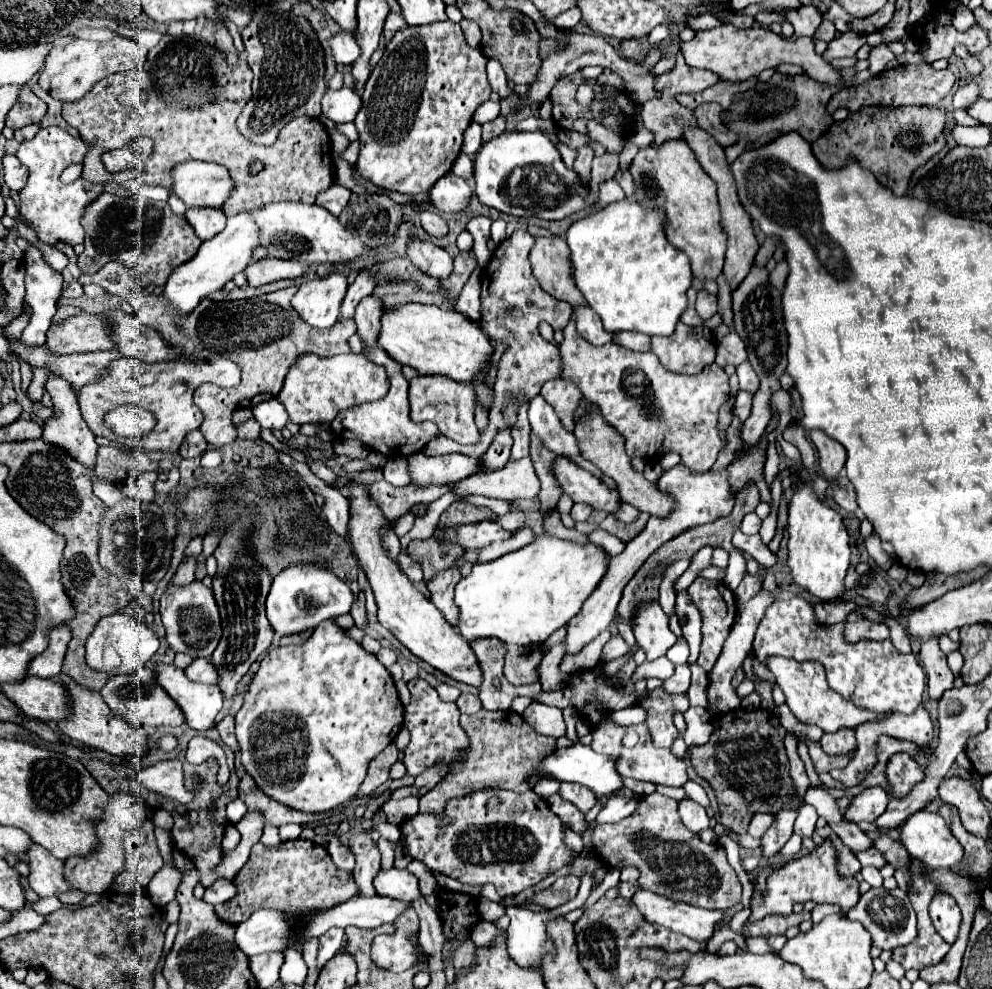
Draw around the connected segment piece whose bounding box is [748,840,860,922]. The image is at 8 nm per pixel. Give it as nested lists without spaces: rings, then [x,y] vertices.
[[[824,840],[824,844],[816,846],[808,856],[802,856],[798,860],[792,860],[784,864],[782,868],[776,868],[774,874],[768,878],[768,892],[764,898],[758,894],[752,896],[752,909],[748,921],[753,922],[764,918],[766,914],[790,914],[792,906],[796,902],[808,902],[814,900],[816,904],[830,902],[842,906],[842,912],[848,912],[854,908],[860,900],[858,882],[854,878],[840,878],[836,872],[836,850],[830,840]]]

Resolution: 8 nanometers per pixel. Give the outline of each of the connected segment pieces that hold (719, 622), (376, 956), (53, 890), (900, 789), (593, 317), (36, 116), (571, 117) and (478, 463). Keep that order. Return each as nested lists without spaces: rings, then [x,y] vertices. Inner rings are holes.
[[[696,578],[686,592],[688,592],[690,600],[696,604],[696,608],[702,612],[702,652],[700,652],[698,664],[706,672],[710,672],[714,668],[714,662],[718,660],[718,654],[722,652],[726,634],[730,634],[730,626],[736,620],[736,598],[724,582],[706,580],[706,578]]]
[[[406,910],[406,914],[402,914],[402,918],[394,922],[394,926],[396,930],[392,934],[382,934],[374,938],[372,960],[390,972],[404,972],[418,964],[422,964],[422,970],[428,970],[428,954],[422,950],[418,940],[410,938],[418,938],[418,914],[414,910]]]
[[[32,844],[30,850],[26,852],[28,856],[28,866],[30,866],[30,874],[28,878],[28,886],[40,896],[56,896],[58,892],[66,892],[70,890],[70,886],[66,886],[66,878],[64,878],[64,862],[50,856],[46,848],[42,848],[40,844]]]
[[[894,754],[892,760],[888,762],[886,776],[892,788],[892,796],[900,798],[906,796],[918,782],[922,782],[924,772],[908,754]]]
[[[578,306],[574,308],[574,316],[576,316],[576,326],[578,326],[578,334],[588,340],[594,346],[602,346],[602,344],[610,344],[614,342],[614,334],[606,332],[602,328],[602,320],[598,318],[598,314],[594,314],[594,310]]]
[[[24,86],[18,94],[16,104],[6,114],[6,126],[18,130],[24,128],[26,124],[38,124],[44,118],[46,110],[48,110],[46,102],[42,102],[28,86]]]
[[[574,72],[566,78],[558,78],[558,82],[554,84],[554,88],[550,92],[550,98],[554,102],[552,120],[556,122],[556,126],[560,130],[574,130],[580,134],[588,134],[586,122],[592,118],[600,122],[600,112],[607,109],[602,101],[602,85],[594,86],[596,96],[592,110],[586,110],[576,102],[576,90],[584,80],[586,78],[580,72]]]
[[[422,452],[408,456],[410,476],[414,484],[450,484],[464,480],[482,470],[482,458],[470,458],[464,454],[446,454],[446,456],[424,456]]]

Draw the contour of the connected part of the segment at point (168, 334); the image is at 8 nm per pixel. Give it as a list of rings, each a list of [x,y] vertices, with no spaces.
[[[108,262],[96,274],[83,274],[78,278],[80,284],[98,284],[108,294],[114,294],[122,300],[128,300],[136,314],[146,326],[158,330],[166,342],[186,350],[188,354],[204,360],[216,358],[230,358],[242,370],[242,382],[236,388],[220,388],[214,384],[202,384],[194,392],[194,402],[204,412],[204,424],[200,432],[204,434],[206,442],[212,446],[224,446],[236,438],[236,428],[232,426],[232,412],[238,408],[254,408],[260,402],[276,398],[282,390],[284,378],[290,366],[298,360],[300,354],[312,352],[322,358],[348,354],[348,338],[354,334],[354,320],[336,322],[330,330],[316,330],[310,328],[306,322],[298,318],[294,308],[290,306],[290,298],[298,290],[290,286],[286,290],[278,290],[272,294],[238,300],[238,302],[214,302],[210,298],[202,298],[194,312],[186,314],[186,318],[174,318],[170,310],[166,310],[166,298],[146,295],[138,278],[134,278],[132,270],[126,270],[120,262]]]

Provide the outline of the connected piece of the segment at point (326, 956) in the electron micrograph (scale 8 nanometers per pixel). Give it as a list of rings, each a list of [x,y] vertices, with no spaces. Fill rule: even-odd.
[[[332,928],[332,930],[328,930],[326,936],[320,938],[318,966],[322,968],[342,946],[344,946],[344,930],[342,930],[342,928]]]

